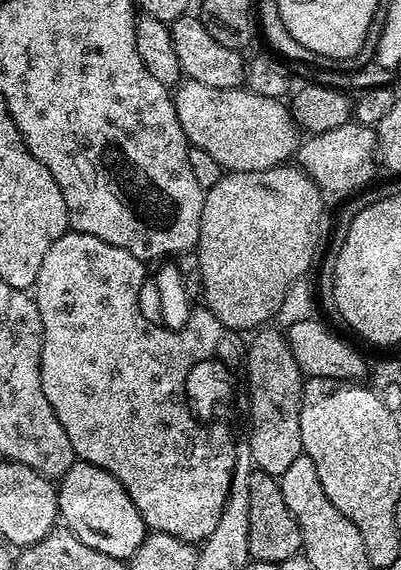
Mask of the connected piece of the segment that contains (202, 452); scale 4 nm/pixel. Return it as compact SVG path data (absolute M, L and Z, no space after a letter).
M69 230L46 250L34 285L34 299L44 327L42 390L50 406L54 406L54 414L58 414L58 422L62 422L62 430L66 430L77 457L109 472L130 494L130 502L138 506L151 531L203 542L214 533L226 506L237 441L230 429L220 424L207 428L192 417L184 397L184 383L197 366L205 363L202 350L236 350L241 337L218 322L206 306L193 307L182 329L151 324L140 313L144 268L145 261L102 242L102 238L94 238L94 234Z

